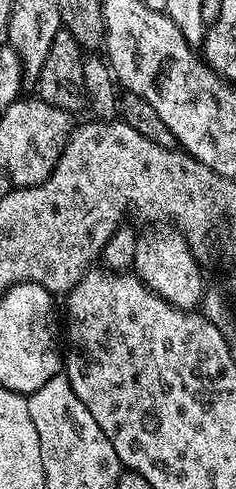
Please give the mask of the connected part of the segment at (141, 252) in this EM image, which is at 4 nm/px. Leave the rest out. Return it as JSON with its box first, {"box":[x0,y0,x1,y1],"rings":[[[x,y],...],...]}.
{"box":[132,227,206,309],"rings":[[[152,227],[149,233],[141,232],[136,238],[132,269],[150,291],[154,291],[166,303],[179,309],[196,309],[204,300],[206,286],[201,262],[192,253],[181,233],[172,227]]]}

